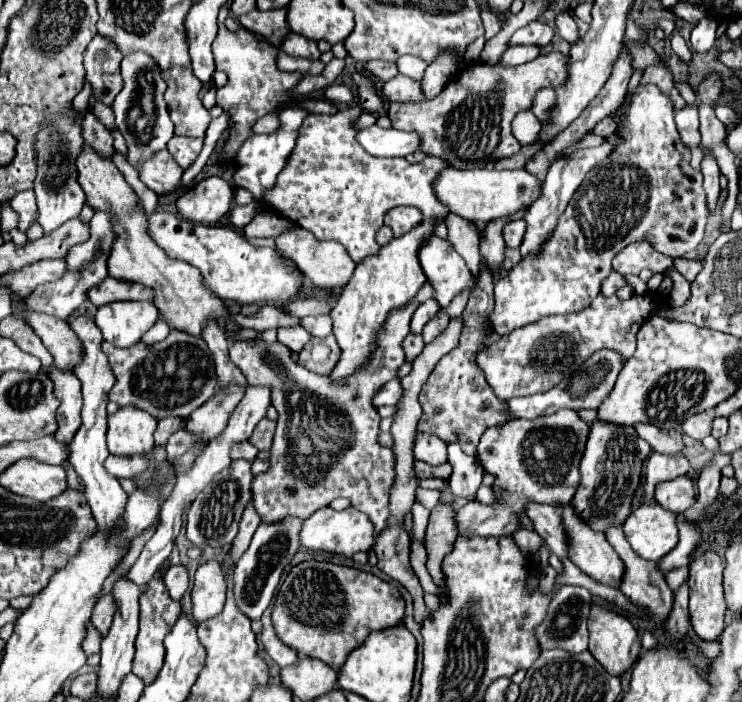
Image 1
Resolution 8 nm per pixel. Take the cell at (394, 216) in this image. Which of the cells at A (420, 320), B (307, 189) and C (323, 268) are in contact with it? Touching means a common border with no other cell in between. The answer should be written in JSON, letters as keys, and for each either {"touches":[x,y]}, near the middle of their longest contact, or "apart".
{"A":"apart","B":{"touches":[403,205]},"C":"apart"}

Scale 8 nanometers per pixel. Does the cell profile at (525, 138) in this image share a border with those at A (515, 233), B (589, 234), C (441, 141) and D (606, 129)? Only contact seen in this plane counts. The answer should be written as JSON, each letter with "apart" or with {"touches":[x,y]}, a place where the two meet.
{"A":"apart","B":"apart","C":{"touches":[511,126]},"D":"apart"}

